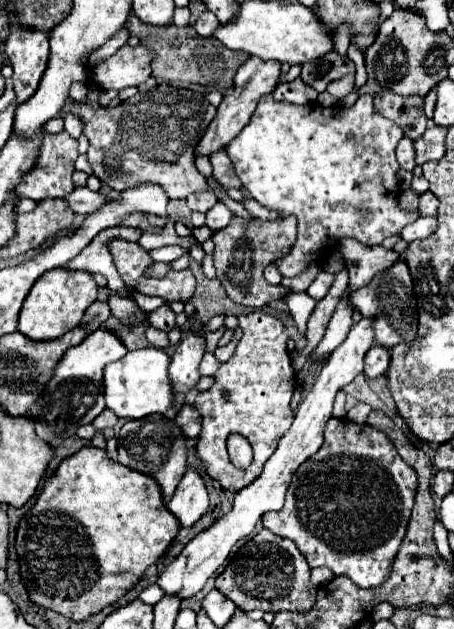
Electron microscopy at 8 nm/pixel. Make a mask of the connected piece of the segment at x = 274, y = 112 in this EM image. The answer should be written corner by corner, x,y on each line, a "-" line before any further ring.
270,95
262,97
248,127
228,143
226,153
250,195
264,207
280,213
280,217
294,215
298,219
298,237
288,255
274,261
282,277
296,277
304,267
326,261
326,253
336,249
346,237
364,245
380,245
386,237
398,235
406,225
420,217
420,211
406,211
398,201
398,161
394,149
404,133
396,123
380,117
374,111
372,95
362,95
352,107
320,107
294,105
288,101
274,101

